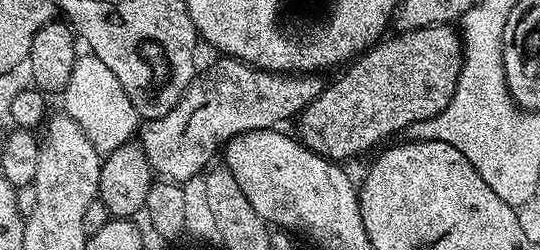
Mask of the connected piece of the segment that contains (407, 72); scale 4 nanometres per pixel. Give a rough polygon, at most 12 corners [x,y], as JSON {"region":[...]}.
{"region":[[446,24],[369,47],[301,111],[330,160],[451,104],[460,33]]}

